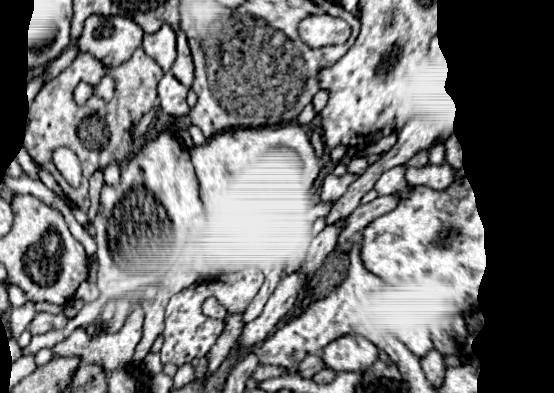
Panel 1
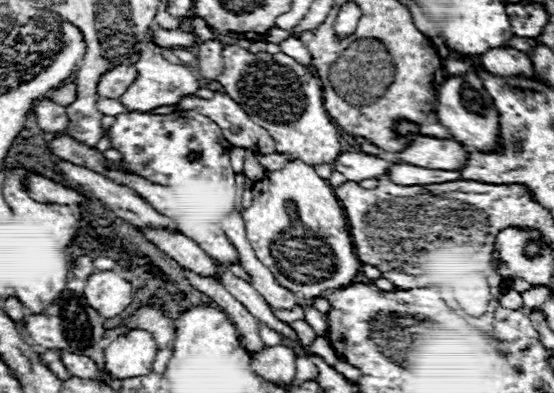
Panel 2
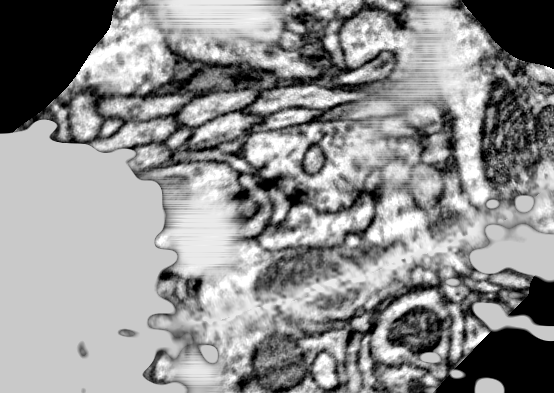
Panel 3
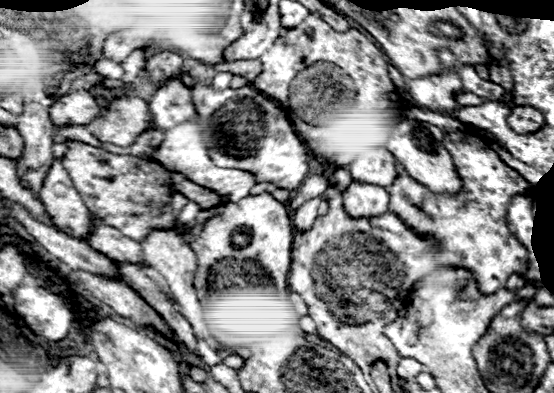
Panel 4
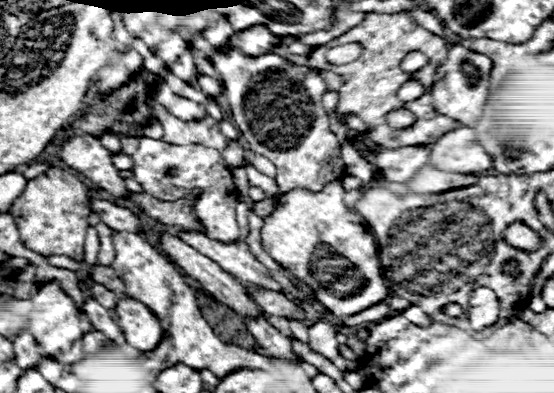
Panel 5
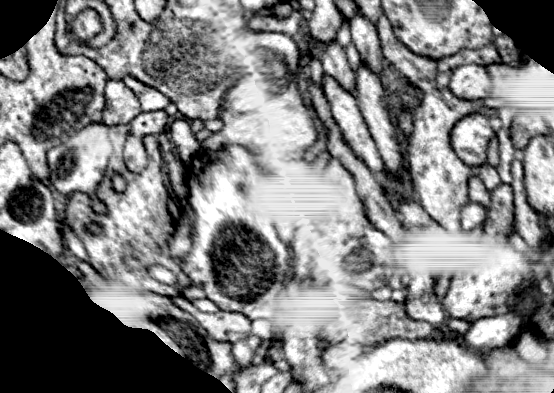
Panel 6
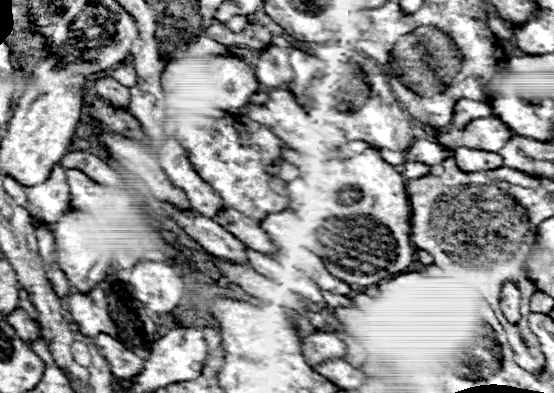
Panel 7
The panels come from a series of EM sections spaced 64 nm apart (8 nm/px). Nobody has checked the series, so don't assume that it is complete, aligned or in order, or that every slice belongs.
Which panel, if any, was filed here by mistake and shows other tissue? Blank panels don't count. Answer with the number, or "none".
none

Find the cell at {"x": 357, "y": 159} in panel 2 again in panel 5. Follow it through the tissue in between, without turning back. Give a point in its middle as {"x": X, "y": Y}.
{"x": 399, "y": 165}

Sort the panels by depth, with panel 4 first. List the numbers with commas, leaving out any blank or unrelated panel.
4, 7, 2, 3, 1, 5, 6

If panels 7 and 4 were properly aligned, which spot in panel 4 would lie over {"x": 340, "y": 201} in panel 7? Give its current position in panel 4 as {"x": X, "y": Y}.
{"x": 236, "y": 243}

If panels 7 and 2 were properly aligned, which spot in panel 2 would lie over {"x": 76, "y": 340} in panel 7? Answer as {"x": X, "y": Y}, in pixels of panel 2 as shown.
{"x": 22, "y": 349}

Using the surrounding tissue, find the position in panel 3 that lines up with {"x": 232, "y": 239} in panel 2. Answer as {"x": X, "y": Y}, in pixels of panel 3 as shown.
{"x": 227, "y": 142}

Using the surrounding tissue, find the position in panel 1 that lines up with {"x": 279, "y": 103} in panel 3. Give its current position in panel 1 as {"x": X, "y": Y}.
{"x": 270, "y": 314}

